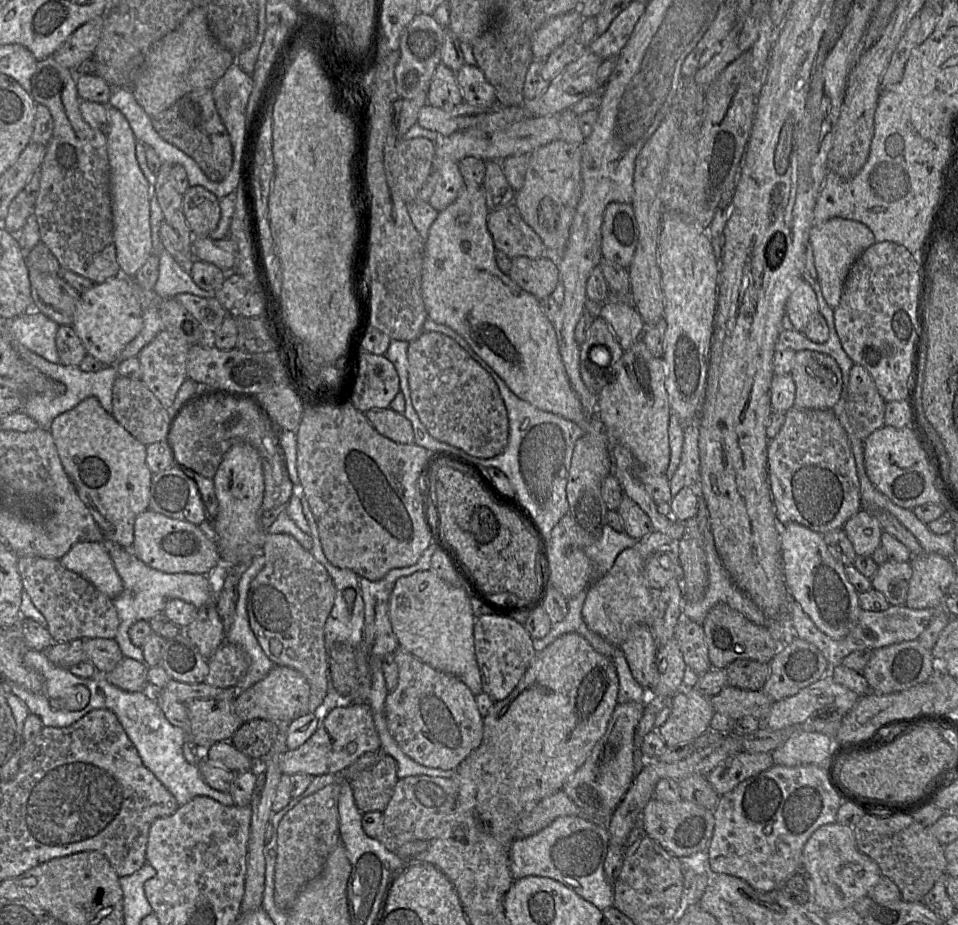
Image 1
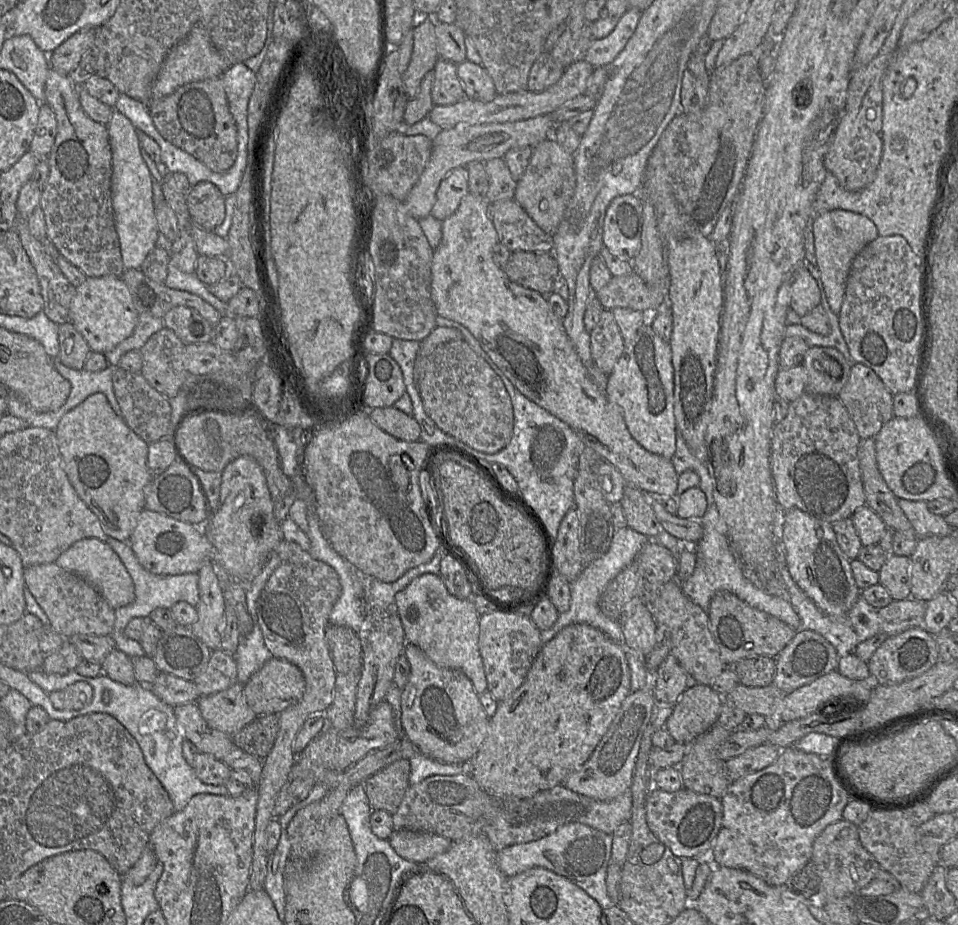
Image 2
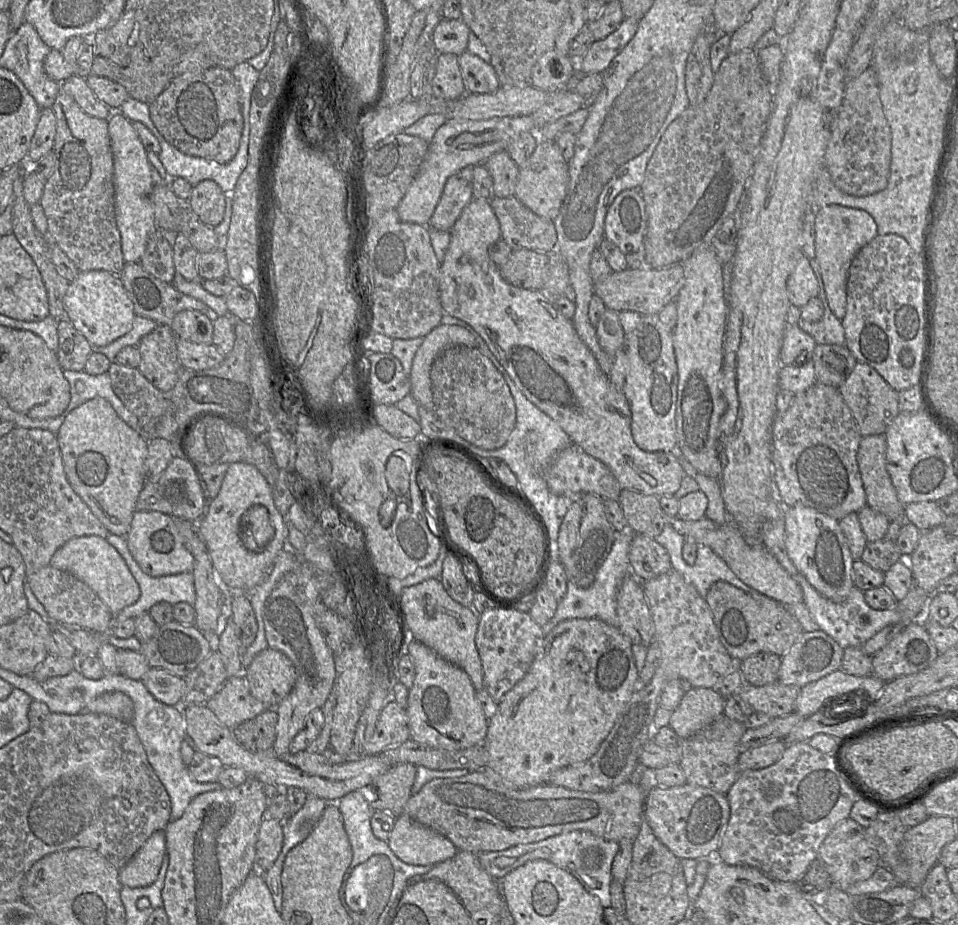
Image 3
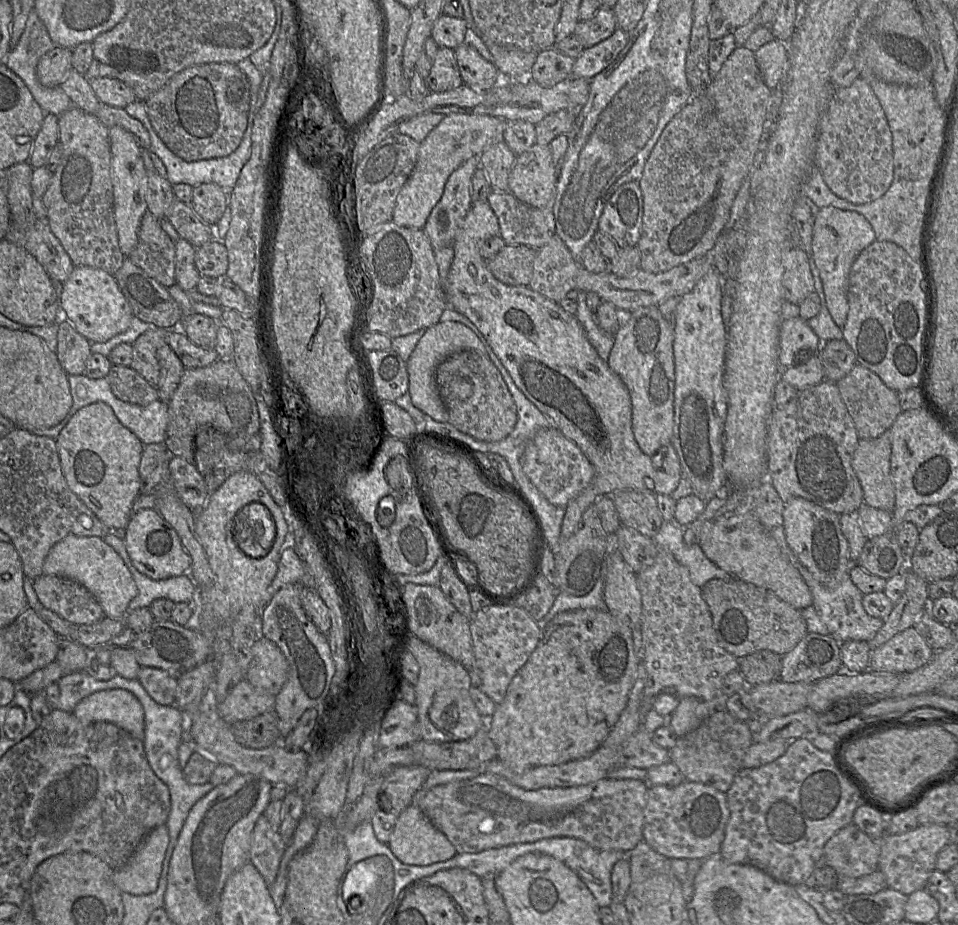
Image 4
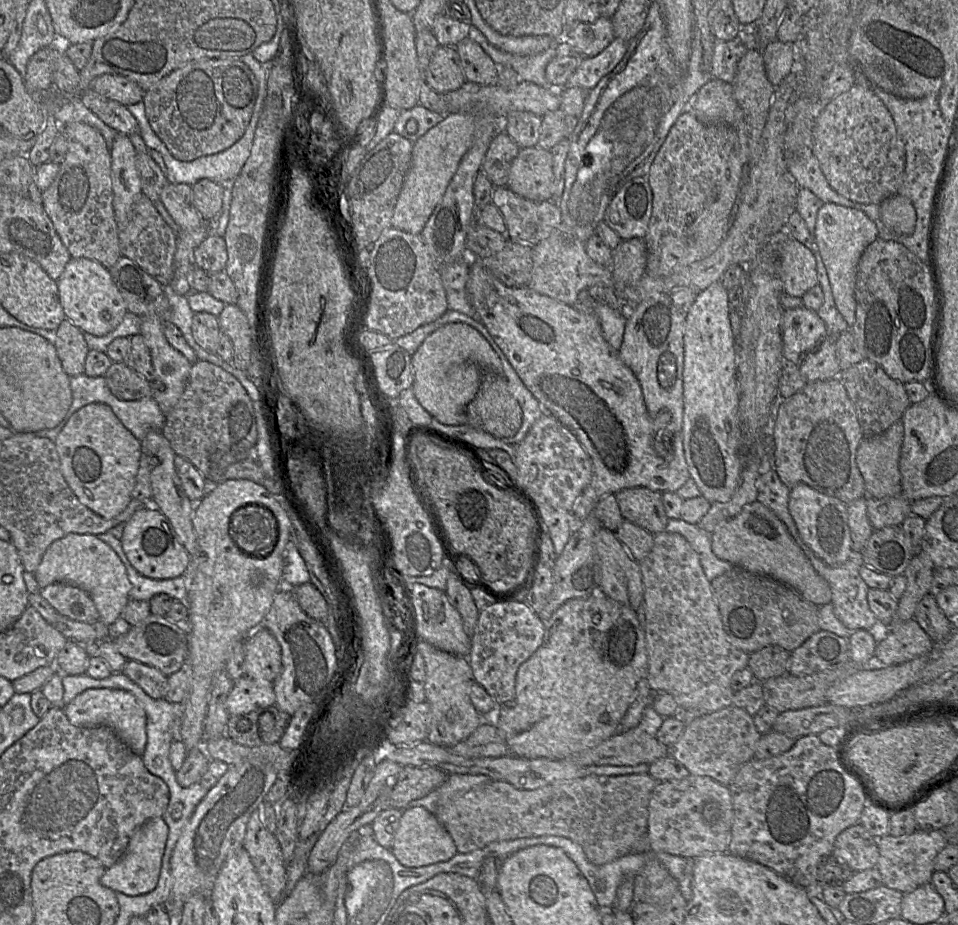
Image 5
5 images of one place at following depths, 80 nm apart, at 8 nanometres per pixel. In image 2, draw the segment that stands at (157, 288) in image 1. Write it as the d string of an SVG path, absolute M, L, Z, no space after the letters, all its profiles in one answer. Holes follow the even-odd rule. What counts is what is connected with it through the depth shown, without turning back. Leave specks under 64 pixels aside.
M171 259L168 263L167 277L164 285L171 289L186 291L197 295L213 306L221 315L229 314L229 306L227 303L215 297L209 291L209 288L203 284L194 273L184 273L180 271L171 263Z

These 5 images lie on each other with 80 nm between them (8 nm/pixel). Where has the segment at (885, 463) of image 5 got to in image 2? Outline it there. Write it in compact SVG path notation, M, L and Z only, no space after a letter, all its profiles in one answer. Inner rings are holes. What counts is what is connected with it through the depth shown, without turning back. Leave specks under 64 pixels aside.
M874 437L861 439L858 459L866 504L894 531L910 530L911 523L897 503L897 497L883 479L876 461Z

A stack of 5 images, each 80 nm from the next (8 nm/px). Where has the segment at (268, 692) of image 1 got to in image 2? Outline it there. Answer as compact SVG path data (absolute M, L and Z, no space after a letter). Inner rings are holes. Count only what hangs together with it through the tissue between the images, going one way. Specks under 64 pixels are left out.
M272 657L244 685L244 696L257 716L279 714L298 703L306 683L301 670L285 659Z

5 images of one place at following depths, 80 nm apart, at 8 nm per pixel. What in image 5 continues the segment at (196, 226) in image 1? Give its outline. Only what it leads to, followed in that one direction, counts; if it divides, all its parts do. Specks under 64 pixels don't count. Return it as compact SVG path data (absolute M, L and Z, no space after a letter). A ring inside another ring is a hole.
M203 178L192 187L192 206L200 213L204 221L210 221L222 208L223 187L207 178Z

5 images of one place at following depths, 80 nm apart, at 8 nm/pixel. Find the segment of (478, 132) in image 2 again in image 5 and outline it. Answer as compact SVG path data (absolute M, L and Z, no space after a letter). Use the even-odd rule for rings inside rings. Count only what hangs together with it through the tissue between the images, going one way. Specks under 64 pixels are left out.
M449 113L413 144L410 168L405 175L391 218L392 227L420 234L441 201L462 157L472 145L474 121L466 113Z

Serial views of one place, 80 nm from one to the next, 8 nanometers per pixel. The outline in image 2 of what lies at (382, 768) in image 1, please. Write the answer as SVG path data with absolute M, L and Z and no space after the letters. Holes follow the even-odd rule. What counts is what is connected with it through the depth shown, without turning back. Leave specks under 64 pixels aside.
M400 759L363 782L369 805L373 811L397 812L409 784L409 759Z

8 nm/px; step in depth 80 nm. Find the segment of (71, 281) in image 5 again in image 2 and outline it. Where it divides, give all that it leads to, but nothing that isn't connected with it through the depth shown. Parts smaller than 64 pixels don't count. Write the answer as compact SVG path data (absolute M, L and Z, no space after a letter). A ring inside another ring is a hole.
M114 275L87 277L76 287L69 306L70 322L74 328L84 337L91 351L103 354L132 334L138 316L127 285L121 277Z

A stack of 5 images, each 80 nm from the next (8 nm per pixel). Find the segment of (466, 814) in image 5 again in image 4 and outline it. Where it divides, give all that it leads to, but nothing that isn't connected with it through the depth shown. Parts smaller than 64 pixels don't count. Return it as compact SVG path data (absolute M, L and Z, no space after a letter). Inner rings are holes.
M480 772L472 779L431 788L419 801L418 807L448 838L458 854L479 853L488 849L554 837L577 838L600 851L629 854L643 840L644 808L648 787L647 781L602 779L585 786L525 790L501 776Z

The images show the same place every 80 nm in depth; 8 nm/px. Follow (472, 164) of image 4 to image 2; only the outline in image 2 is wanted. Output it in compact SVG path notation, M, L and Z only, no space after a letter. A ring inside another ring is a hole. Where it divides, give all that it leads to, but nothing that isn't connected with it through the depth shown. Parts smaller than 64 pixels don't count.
M466 167L452 169L442 180L436 193L431 215L440 221L451 216L459 207L462 198L469 193Z

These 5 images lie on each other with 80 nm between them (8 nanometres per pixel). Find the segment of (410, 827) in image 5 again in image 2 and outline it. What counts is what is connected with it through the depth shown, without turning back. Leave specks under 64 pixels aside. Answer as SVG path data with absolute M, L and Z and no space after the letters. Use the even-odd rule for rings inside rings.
M394 830L388 841L400 857L414 863L424 863L448 851L452 845L442 836L410 830Z

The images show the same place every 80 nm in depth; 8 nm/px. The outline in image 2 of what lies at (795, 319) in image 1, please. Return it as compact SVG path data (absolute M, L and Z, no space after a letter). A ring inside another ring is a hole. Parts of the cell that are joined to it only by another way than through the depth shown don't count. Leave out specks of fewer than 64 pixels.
M804 265L799 267L793 276L790 286L790 308L800 317L821 304L820 290L817 281Z

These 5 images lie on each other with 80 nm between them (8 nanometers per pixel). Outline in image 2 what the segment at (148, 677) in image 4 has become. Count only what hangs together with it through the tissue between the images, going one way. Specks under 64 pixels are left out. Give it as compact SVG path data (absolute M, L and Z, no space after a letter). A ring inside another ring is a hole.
M159 672L149 689L160 700L172 707L197 702L201 697L193 681L187 681L165 672Z

